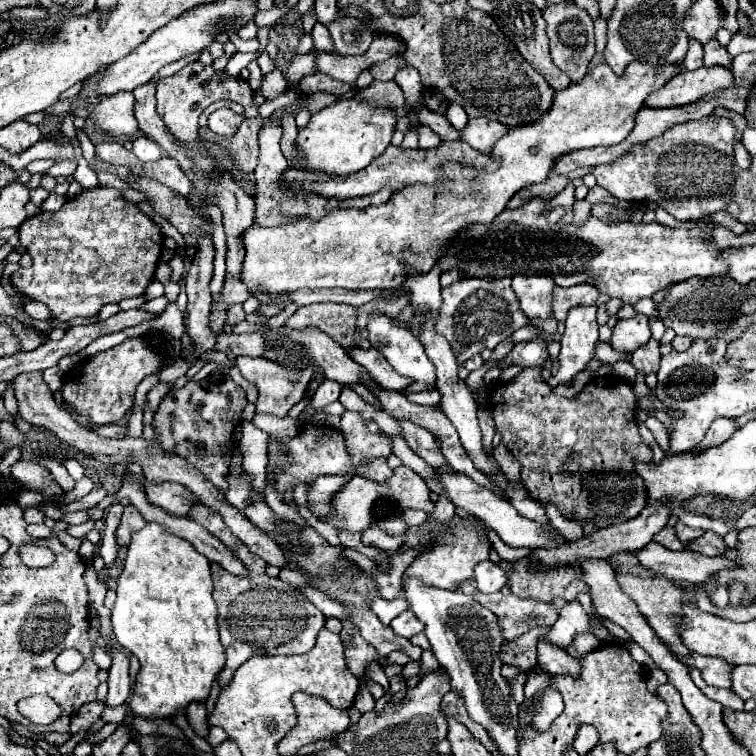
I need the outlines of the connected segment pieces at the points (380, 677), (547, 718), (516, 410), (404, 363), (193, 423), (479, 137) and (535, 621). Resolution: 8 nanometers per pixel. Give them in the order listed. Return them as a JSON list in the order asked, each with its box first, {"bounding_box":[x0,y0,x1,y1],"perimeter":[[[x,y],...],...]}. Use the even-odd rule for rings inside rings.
[{"bounding_box":[365,662,390,695],"perimeter":[[[372,662],[368,665],[367,671],[368,672],[365,672],[365,676],[374,682],[379,683],[383,687],[385,695],[387,695],[390,691],[390,683],[382,667],[379,664]]]},{"bounding_box":[518,670,564,740],"perimeter":[[[532,670],[528,674],[526,682],[526,700],[520,706],[518,718],[520,718],[520,740],[524,726],[532,724],[538,732],[548,730],[548,726],[554,722],[554,718],[560,716],[564,710],[564,702],[556,690],[550,686],[550,676],[542,670]]]},{"bounding_box":[490,368,652,528],"perimeter":[[[526,368],[512,382],[500,382],[490,394],[490,410],[496,420],[496,430],[502,434],[502,444],[522,464],[520,476],[530,494],[546,504],[554,504],[568,520],[592,522],[596,528],[620,524],[636,518],[646,508],[646,484],[634,474],[636,462],[652,462],[652,448],[642,442],[638,424],[634,422],[636,396],[632,386],[616,376],[588,382],[574,398],[558,398],[542,380],[540,368]]]},{"bounding_box":[368,314,436,392],"perimeter":[[[370,314],[368,332],[370,332],[368,340],[370,340],[372,348],[382,352],[384,358],[392,364],[392,368],[396,368],[398,374],[412,376],[416,380],[416,384],[412,384],[414,392],[422,392],[422,390],[432,390],[434,388],[434,382],[436,382],[434,366],[432,366],[432,362],[428,362],[428,356],[424,354],[424,346],[418,340],[418,336],[414,336],[408,328],[398,326],[396,320],[386,316],[386,314]]]},{"bounding_box":[154,362,246,490],"perimeter":[[[208,362],[182,388],[174,388],[164,397],[154,414],[156,436],[164,450],[172,450],[202,470],[220,490],[228,490],[228,470],[232,454],[242,438],[242,410],[246,406],[244,390],[230,378],[224,364]]]},{"bounding_box":[460,118,508,154],"perimeter":[[[472,118],[466,128],[460,132],[462,140],[468,142],[474,150],[488,154],[488,150],[508,132],[508,126],[488,118]]]},{"bounding_box":[458,580,556,640],"perimeter":[[[474,580],[462,582],[458,586],[460,592],[472,596],[476,602],[480,602],[484,608],[492,610],[498,618],[498,626],[502,628],[502,636],[506,640],[514,640],[526,630],[532,630],[540,624],[554,624],[556,622],[556,612],[552,610],[550,604],[544,604],[540,600],[532,598],[518,598],[514,594],[484,594],[476,590]]]}]

